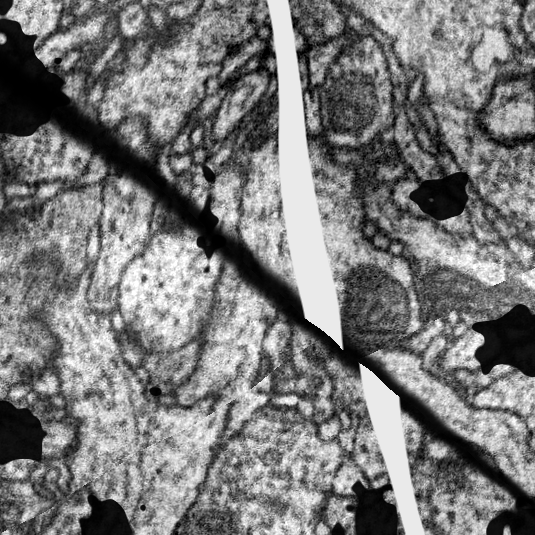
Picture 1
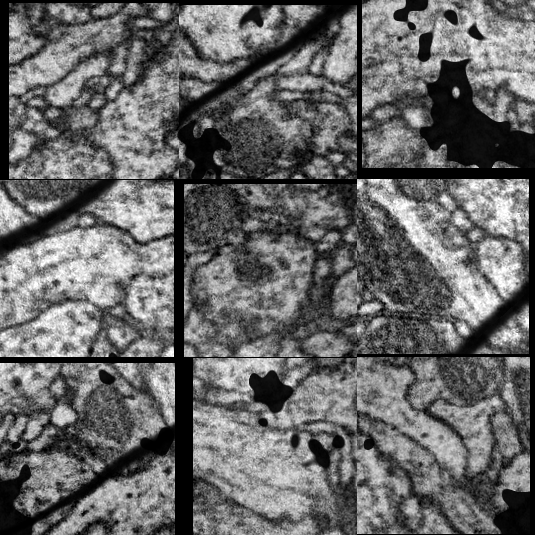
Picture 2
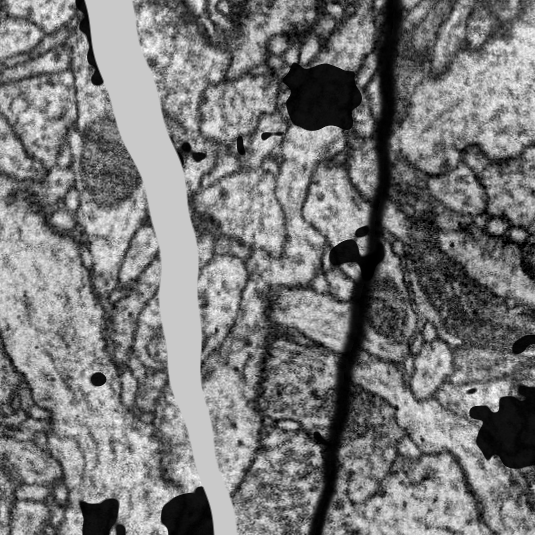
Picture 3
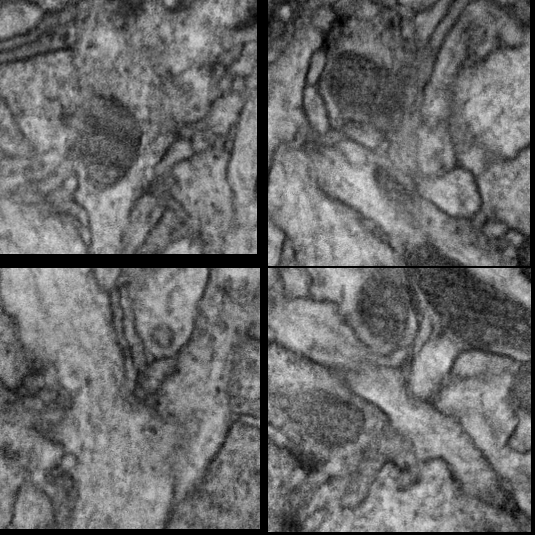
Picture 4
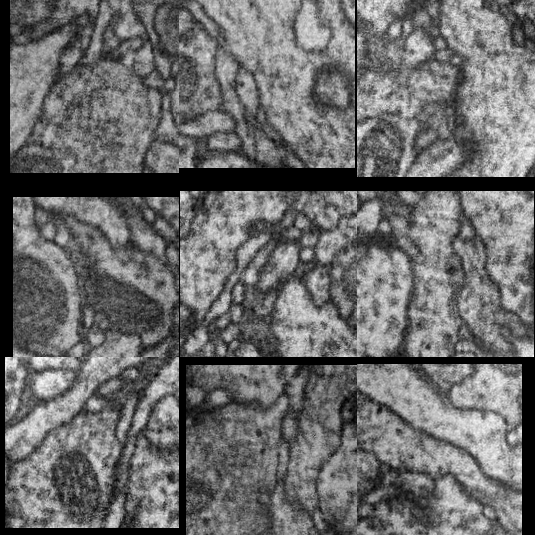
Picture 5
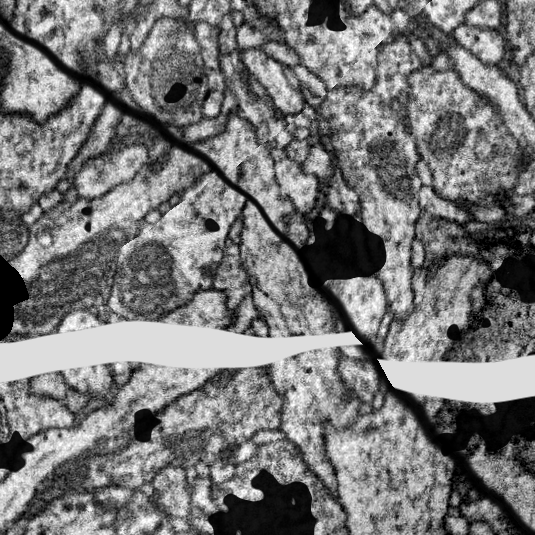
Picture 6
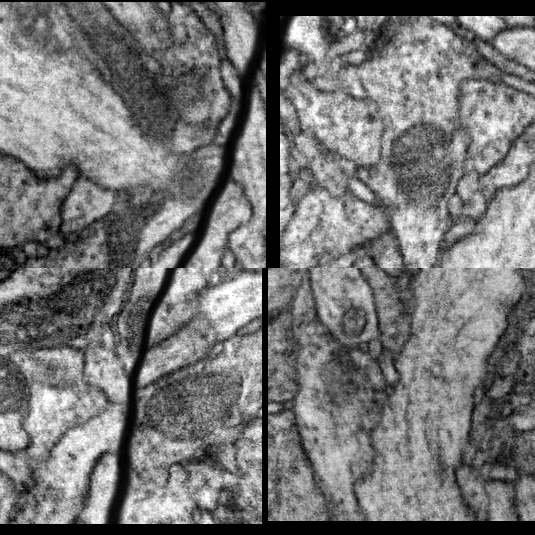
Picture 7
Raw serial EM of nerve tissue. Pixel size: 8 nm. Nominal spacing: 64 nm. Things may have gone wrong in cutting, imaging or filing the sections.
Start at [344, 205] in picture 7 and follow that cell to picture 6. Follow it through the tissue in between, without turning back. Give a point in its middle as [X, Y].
[303, 190]

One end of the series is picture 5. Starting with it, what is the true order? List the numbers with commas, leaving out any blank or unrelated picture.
5, 1, 6, 2, 4, 3, 7

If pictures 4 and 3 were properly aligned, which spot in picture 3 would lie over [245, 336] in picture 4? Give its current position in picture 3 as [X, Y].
[288, 341]

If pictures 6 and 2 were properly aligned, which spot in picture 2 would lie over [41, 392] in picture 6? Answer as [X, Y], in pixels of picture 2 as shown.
[499, 432]

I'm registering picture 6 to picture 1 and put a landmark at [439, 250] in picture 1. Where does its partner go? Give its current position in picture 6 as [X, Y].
[111, 214]

